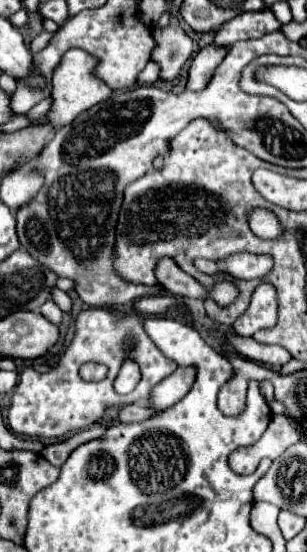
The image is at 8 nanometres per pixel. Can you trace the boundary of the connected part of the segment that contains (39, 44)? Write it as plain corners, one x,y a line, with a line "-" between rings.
45,30
42,31
31,42
31,44
30,44
30,50
33,53
41,51
42,49
44,49
47,46
49,40
52,39
52,37
54,37
54,33
49,33
49,32
45,31

